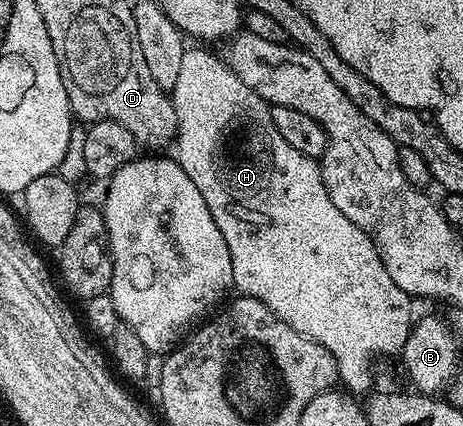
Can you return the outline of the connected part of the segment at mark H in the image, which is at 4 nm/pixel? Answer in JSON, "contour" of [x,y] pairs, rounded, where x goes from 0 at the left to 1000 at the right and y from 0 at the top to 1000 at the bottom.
{"contour":[[[445,108],[419,110],[428,113],[397,113],[391,167],[371,214],[384,279],[380,373],[397,408],[423,427],[423,446],[449,474],[458,514],[484,549],[484,568],[492,568],[505,676],[521,692],[570,709],[631,775],[695,808],[721,833],[730,890],[758,923],[797,923],[810,908],[799,866],[808,836],[866,829],[873,803],[881,803],[896,749],[890,700],[847,662],[795,549],[726,493],[695,425],[689,378],[648,362],[596,305],[585,246],[544,202],[527,202],[477,129],[460,131]]]}

